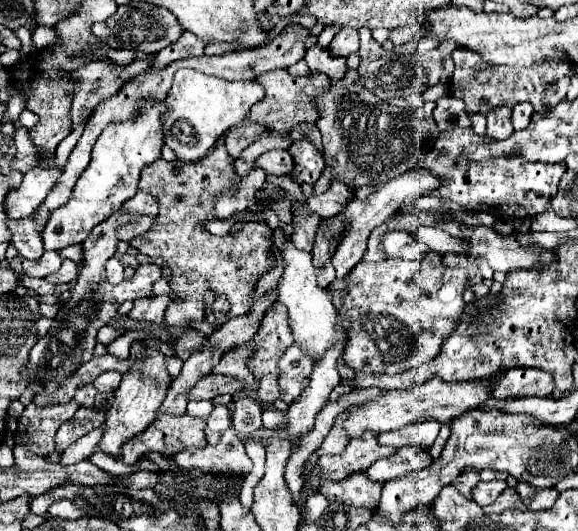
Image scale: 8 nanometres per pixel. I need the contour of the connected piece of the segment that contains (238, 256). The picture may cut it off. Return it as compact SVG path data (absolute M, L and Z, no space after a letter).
M224 145L214 147L206 157L194 163L168 163L164 159L154 161L152 167L144 169L140 177L140 189L160 199L160 211L154 227L130 241L130 245L142 255L162 257L166 261L172 271L170 289L176 295L204 295L204 291L212 291L218 297L226 297L230 301L226 319L248 313L256 279L274 265L274 247L270 241L272 229L268 225L248 223L240 233L221 237L210 235L198 225L202 219L214 219L212 197L216 197L220 189L236 185L238 179L240 177L234 171L234 159L228 155Z

